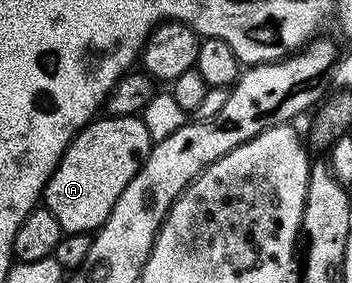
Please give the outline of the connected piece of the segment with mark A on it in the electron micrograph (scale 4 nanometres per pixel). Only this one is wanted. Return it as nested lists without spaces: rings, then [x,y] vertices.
[[[106,115],[105,120],[101,119],[94,119],[78,132],[77,137],[67,146],[67,150],[58,162],[56,170],[51,174],[51,178],[45,183],[44,207],[49,208],[51,214],[55,214],[61,231],[65,234],[70,232],[96,233],[102,222],[111,214],[111,210],[115,210],[115,202],[119,202],[119,194],[123,194],[127,182],[131,182],[131,178],[135,178],[139,166],[143,166],[150,148],[155,143],[147,134],[147,126],[140,115]]]

